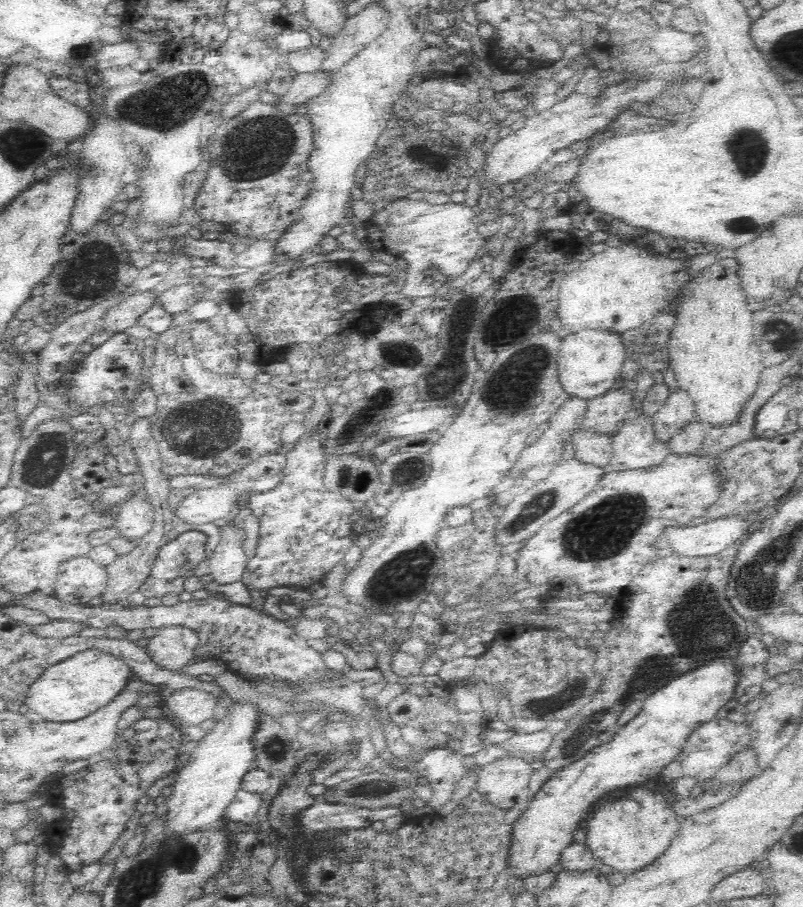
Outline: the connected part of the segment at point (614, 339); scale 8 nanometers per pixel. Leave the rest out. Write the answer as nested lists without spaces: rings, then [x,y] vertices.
[[[578,329],[568,334],[562,342],[558,356],[558,376],[566,393],[585,399],[608,392],[620,383],[620,372],[626,358],[626,345],[620,333],[610,330]]]

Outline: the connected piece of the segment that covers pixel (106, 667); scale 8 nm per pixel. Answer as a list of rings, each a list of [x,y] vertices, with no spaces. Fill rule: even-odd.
[[[96,648],[78,652],[50,666],[30,686],[24,711],[48,722],[67,723],[85,719],[113,702],[127,688],[132,676],[133,670],[122,657]]]

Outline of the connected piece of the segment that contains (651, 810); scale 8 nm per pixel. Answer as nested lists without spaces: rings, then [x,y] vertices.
[[[632,786],[624,796],[596,804],[585,819],[588,824],[580,832],[580,838],[605,870],[610,870],[608,866],[624,872],[644,868],[650,864],[650,860],[656,860],[678,834],[678,822],[674,822],[676,818],[672,818],[670,808],[660,808],[660,794],[646,786]]]

